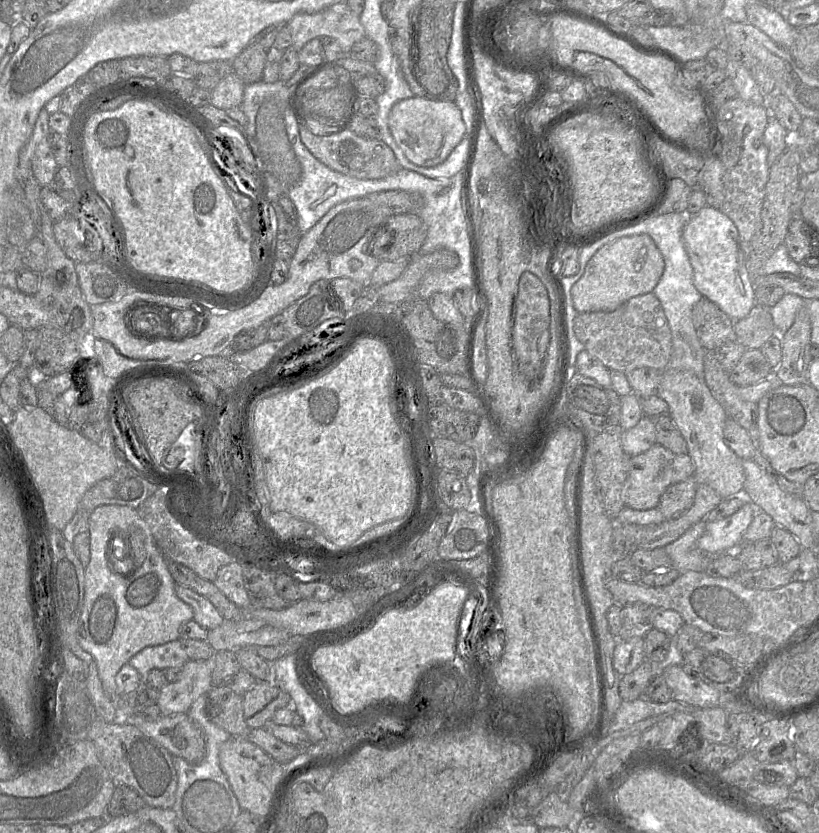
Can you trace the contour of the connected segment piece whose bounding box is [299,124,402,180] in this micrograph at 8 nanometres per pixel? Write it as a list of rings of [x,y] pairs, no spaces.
[[[299,124],[299,135],[315,158],[330,169],[351,177],[376,180],[394,175],[402,169],[391,148],[383,141],[360,137],[350,129],[318,136]]]

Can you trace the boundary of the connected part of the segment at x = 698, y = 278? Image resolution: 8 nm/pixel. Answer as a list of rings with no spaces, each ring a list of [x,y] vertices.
[[[706,205],[689,217],[683,243],[693,268],[696,289],[733,321],[745,318],[756,305],[752,275],[746,265],[744,245],[735,224],[721,211]]]

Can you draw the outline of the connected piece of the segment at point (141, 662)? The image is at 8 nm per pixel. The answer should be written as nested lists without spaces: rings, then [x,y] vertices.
[[[178,639],[143,649],[130,659],[129,664],[139,672],[142,678],[146,678],[153,669],[165,670],[170,667],[183,667],[188,660]]]

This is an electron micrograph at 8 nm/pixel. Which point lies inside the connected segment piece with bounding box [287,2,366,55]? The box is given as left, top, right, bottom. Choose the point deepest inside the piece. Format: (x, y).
(337, 21)

